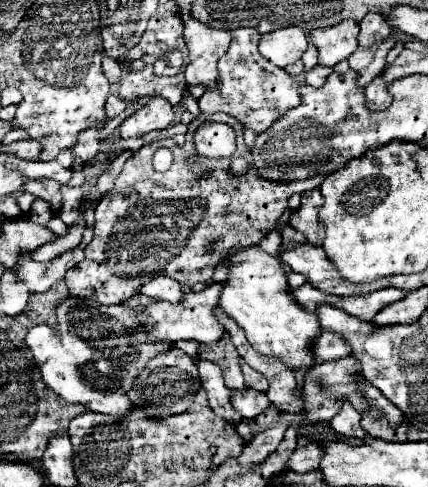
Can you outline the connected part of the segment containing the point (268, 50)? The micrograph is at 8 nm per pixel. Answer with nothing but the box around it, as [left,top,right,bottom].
[259,27,309,67]

